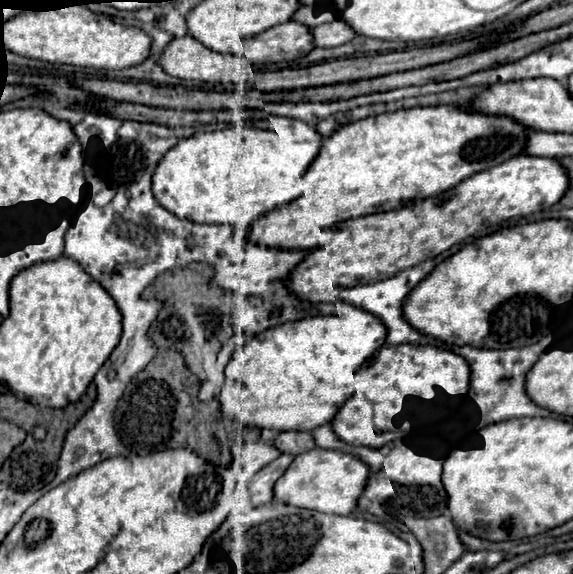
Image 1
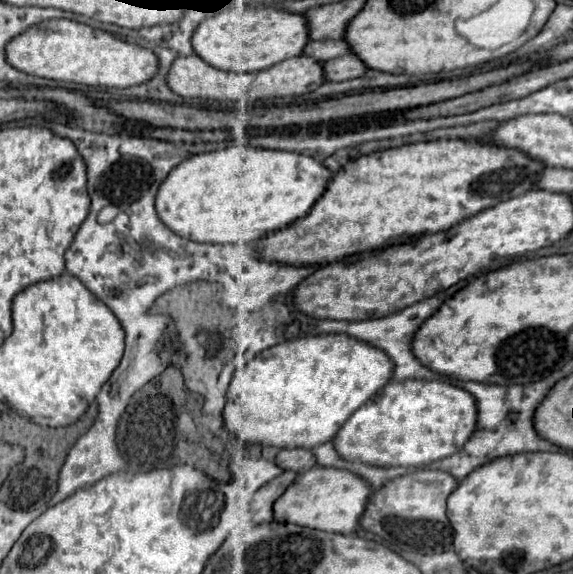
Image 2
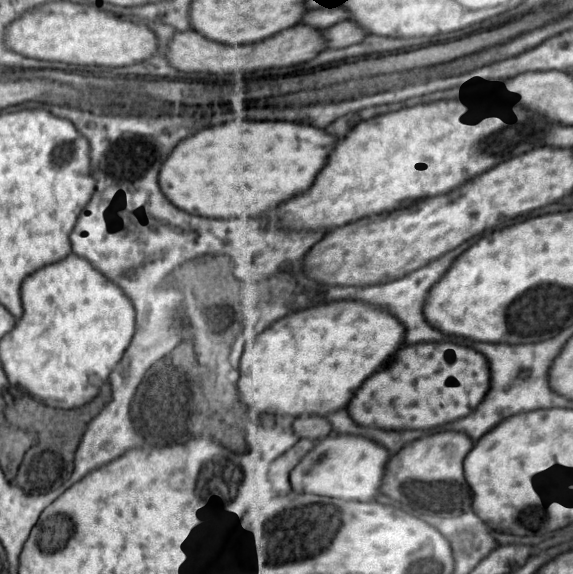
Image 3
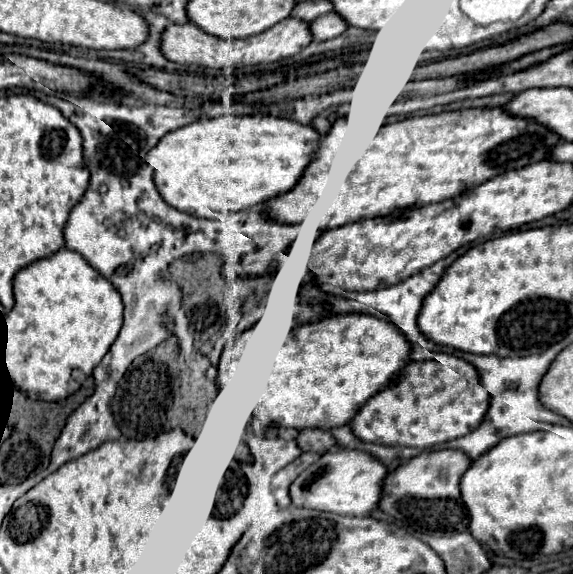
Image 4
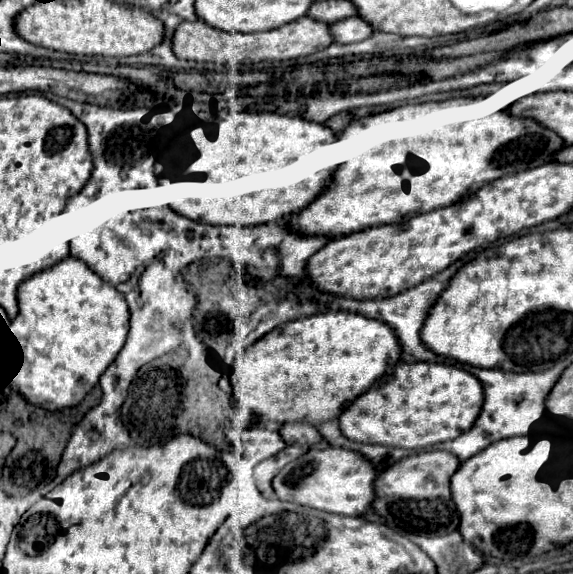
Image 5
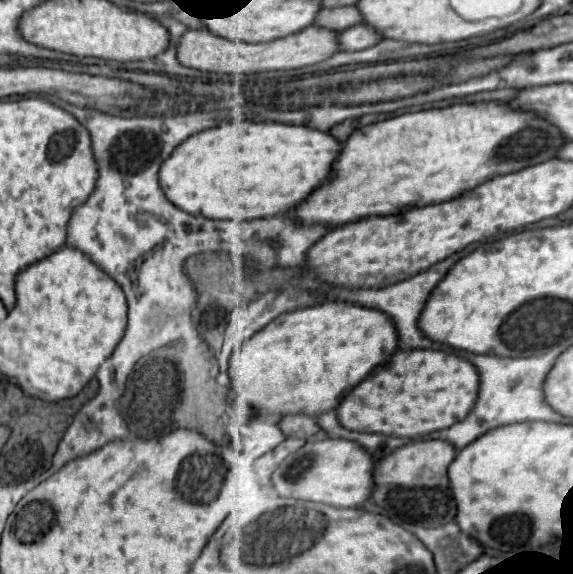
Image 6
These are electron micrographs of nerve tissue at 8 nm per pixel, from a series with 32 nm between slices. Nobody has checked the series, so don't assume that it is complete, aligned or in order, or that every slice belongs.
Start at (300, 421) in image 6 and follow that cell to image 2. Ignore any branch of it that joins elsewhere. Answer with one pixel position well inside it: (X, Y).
(293, 460)

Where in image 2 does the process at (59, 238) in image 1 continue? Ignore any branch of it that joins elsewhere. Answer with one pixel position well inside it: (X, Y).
(5, 207)

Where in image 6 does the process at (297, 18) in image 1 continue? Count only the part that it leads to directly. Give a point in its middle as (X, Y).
(346, 17)

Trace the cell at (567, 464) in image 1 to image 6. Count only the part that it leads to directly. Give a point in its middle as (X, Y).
(520, 486)

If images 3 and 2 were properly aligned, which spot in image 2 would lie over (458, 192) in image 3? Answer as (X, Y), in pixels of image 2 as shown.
(455, 230)

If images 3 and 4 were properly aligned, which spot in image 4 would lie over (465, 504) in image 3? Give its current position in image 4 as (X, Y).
(459, 524)

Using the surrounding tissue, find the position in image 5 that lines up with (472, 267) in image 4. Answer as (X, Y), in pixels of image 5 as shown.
(475, 276)

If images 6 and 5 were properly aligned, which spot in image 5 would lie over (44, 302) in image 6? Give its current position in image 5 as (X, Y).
(48, 311)

